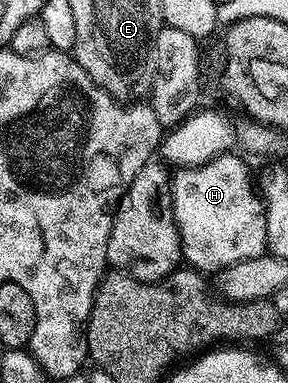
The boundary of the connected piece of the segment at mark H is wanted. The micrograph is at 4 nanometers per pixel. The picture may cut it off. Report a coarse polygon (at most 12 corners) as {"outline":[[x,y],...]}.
{"outline":[[232,152],[171,177],[181,255],[216,275],[255,259],[235,221],[255,178]]}

